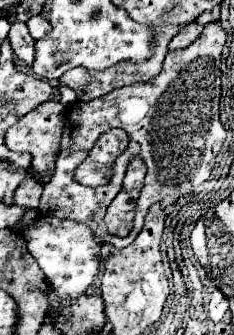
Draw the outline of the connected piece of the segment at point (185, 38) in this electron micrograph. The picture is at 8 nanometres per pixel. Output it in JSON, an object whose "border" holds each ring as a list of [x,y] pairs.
{"border":[[[189,23],[189,25],[181,27],[179,33],[171,39],[169,49],[183,49],[183,47],[191,45],[203,33],[203,29],[205,29],[205,25],[197,25],[197,23]]]}

